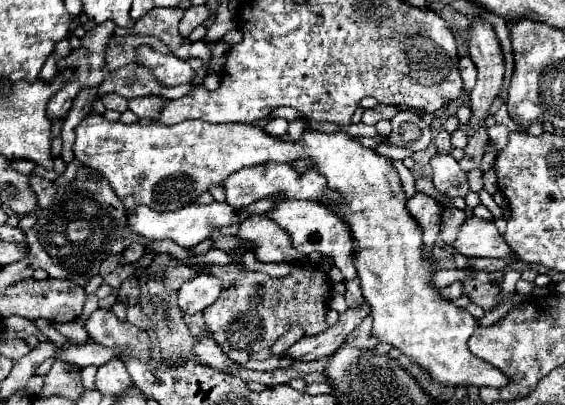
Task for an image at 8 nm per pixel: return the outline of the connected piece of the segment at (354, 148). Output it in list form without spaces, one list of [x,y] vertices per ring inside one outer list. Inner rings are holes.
[[[90,114],[78,126],[78,138],[74,142],[74,156],[88,168],[98,170],[114,188],[118,198],[122,200],[126,210],[134,210],[134,206],[150,206],[152,210],[174,212],[182,206],[196,202],[196,198],[208,192],[212,186],[222,186],[226,178],[240,168],[258,166],[266,162],[284,162],[294,164],[298,160],[306,160],[310,168],[318,170],[326,176],[330,190],[340,194],[340,202],[322,202],[334,214],[340,214],[344,222],[348,222],[350,236],[354,242],[354,266],[358,270],[358,278],[362,282],[362,296],[370,304],[370,316],[374,318],[372,336],[390,344],[408,356],[424,374],[430,376],[432,382],[440,386],[490,386],[502,388],[506,386],[506,376],[500,370],[494,370],[488,362],[482,362],[478,356],[470,354],[468,338],[478,328],[478,320],[466,310],[454,306],[450,300],[440,296],[440,288],[432,284],[434,274],[438,272],[438,260],[426,262],[426,254],[422,254],[422,232],[418,230],[418,222],[406,214],[406,196],[400,184],[400,176],[388,156],[378,154],[372,148],[362,146],[348,132],[322,132],[306,128],[300,140],[292,140],[290,134],[274,136],[254,124],[208,124],[202,120],[186,120],[182,124],[166,126],[162,122],[152,124],[122,124],[108,122],[98,114]]]

